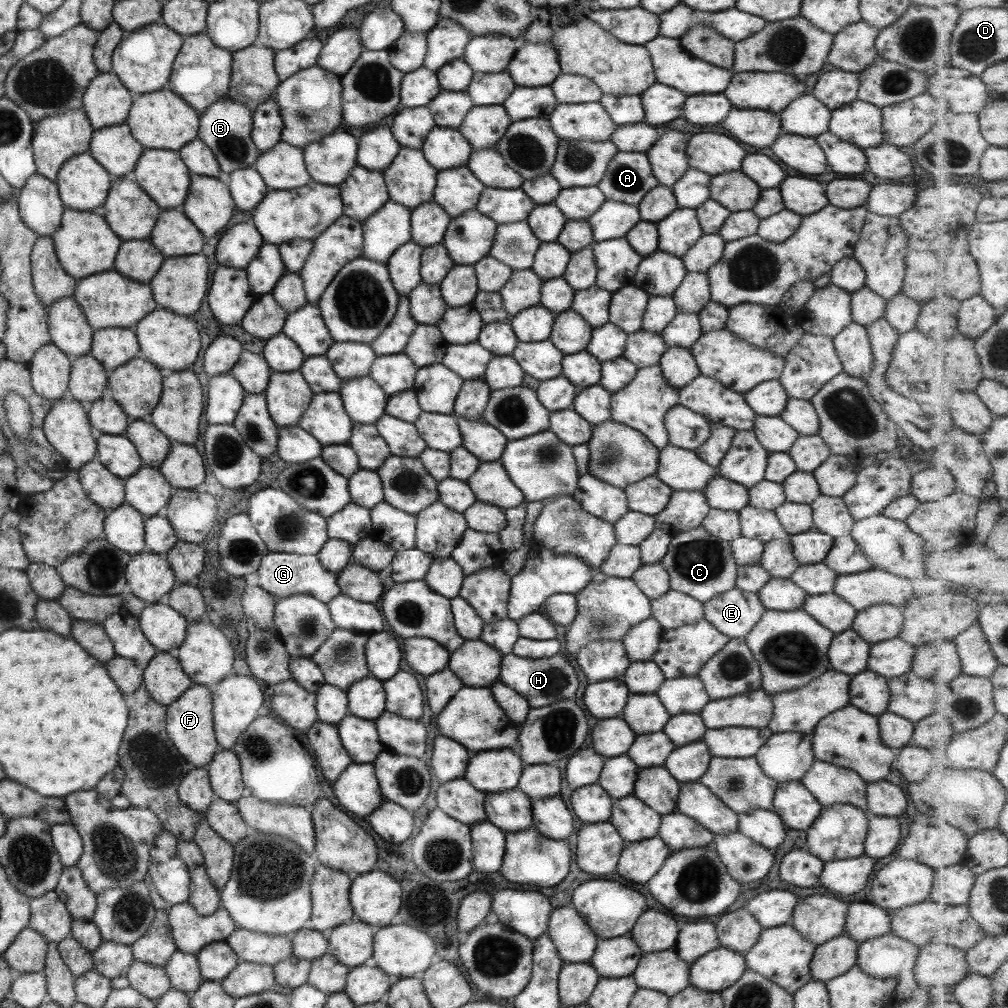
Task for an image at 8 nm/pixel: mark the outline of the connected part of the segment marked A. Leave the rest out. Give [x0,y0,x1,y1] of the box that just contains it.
[596,151,657,206]

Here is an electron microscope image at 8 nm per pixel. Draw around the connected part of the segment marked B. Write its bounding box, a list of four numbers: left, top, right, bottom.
[197,95,259,178]

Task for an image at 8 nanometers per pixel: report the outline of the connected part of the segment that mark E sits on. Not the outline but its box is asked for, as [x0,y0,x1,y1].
[702,588,763,639]

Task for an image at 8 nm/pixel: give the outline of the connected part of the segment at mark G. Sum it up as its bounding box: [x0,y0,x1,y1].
[257,552,340,604]

